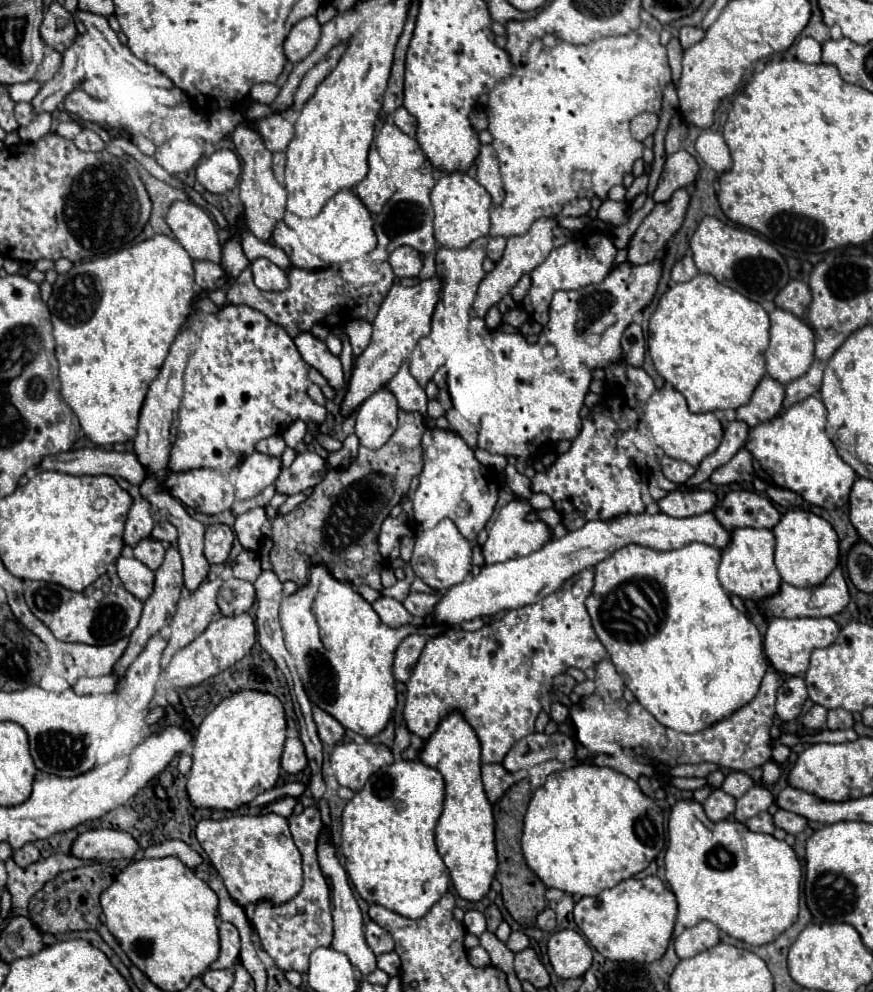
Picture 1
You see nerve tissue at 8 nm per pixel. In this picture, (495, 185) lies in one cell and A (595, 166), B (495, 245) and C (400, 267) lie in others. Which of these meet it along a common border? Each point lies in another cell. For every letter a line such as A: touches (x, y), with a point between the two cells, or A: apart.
A: touches (500, 175)
B: apart
C: apart

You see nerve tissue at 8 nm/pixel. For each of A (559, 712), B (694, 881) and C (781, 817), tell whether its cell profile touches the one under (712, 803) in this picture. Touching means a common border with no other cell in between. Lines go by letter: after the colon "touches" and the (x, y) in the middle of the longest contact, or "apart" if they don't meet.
A: apart
B: touches (709, 817)
C: apart

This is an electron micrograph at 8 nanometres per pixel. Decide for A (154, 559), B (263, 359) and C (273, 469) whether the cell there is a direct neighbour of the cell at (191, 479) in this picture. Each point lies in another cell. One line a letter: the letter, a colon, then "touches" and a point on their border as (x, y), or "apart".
A: apart
B: touches (200, 468)
C: touches (234, 488)

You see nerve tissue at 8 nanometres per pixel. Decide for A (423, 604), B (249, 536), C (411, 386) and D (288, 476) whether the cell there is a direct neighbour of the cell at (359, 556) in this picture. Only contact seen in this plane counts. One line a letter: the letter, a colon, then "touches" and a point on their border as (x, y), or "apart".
A: apart
B: touches (261, 543)
C: touches (414, 411)
D: touches (322, 479)

